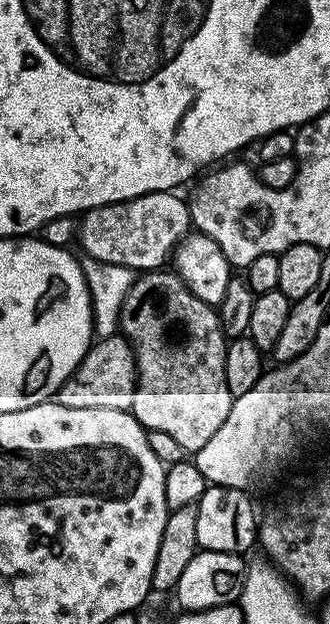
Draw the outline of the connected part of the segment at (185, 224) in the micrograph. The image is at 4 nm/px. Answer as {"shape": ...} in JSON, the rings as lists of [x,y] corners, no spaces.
{"shape":[[[151,191],[146,193],[142,197],[134,197],[133,199],[127,199],[121,203],[111,203],[110,205],[102,205],[101,207],[95,207],[89,211],[83,212],[82,218],[78,223],[78,243],[84,246],[84,255],[90,259],[97,259],[99,263],[109,263],[110,265],[122,265],[123,267],[128,267],[134,273],[147,273],[150,271],[155,271],[157,269],[163,268],[164,263],[173,258],[174,252],[177,245],[184,239],[184,236],[189,234],[190,228],[192,227],[192,218],[188,216],[188,204],[183,198],[179,199],[179,194],[173,193],[172,191]]]}

